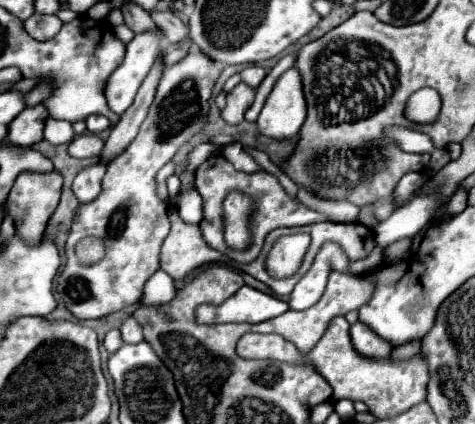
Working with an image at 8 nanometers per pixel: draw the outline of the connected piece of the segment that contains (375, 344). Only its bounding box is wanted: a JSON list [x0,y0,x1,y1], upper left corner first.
[350,323,392,359]

